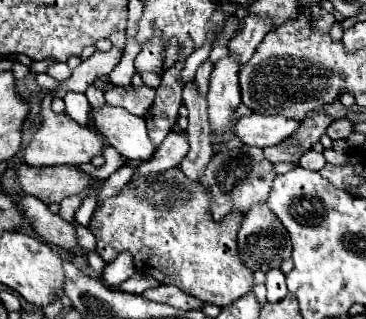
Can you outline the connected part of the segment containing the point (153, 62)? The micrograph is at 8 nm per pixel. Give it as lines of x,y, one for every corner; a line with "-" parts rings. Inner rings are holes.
150,40
150,44
146,44
146,48
142,48
142,52
134,60
138,72
148,70
148,72
158,72
158,74
160,74
162,62
164,60
158,60
158,40

